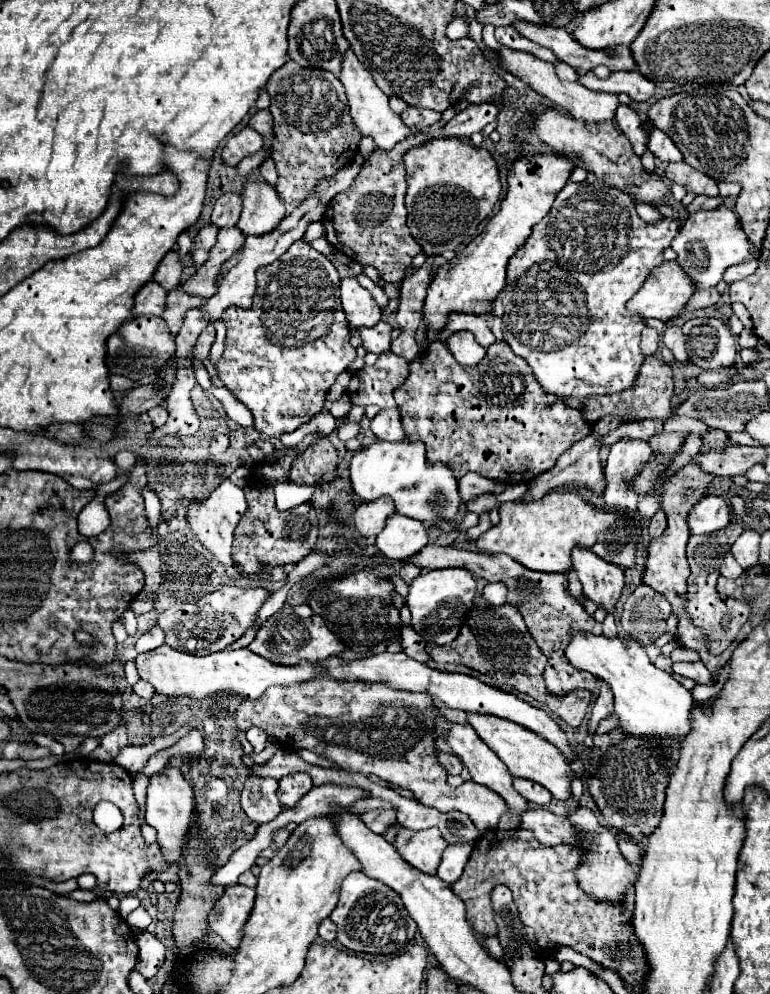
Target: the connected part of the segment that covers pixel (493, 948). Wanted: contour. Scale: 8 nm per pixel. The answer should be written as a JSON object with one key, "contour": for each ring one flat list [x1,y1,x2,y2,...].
{"contour":[[493,935,483,937,483,945,485,945,485,949,487,949,495,959,501,959,501,957,503,957,503,953,501,953,501,945,499,945,497,937,493,937]]}

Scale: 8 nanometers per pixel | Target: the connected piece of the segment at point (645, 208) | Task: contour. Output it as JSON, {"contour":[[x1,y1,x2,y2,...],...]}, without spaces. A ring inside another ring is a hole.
{"contour":[[637,203,637,211,645,223,659,223,659,219,663,217,655,205,647,205,647,203]]}

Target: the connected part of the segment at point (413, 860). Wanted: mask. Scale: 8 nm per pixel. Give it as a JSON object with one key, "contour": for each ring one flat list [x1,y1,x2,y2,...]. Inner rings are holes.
{"contour":[[403,827,397,833,395,847,409,865,417,867,419,871,427,875,435,875,441,863,441,855,447,845,437,829,411,831]]}

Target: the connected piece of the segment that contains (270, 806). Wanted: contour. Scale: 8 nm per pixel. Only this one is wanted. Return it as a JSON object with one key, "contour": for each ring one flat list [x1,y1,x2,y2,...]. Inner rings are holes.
{"contour":[[249,777,241,791,241,807,245,815,257,825,277,817,283,809,277,797,277,779]]}

